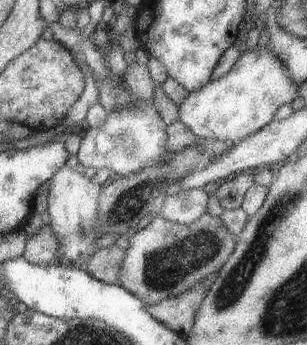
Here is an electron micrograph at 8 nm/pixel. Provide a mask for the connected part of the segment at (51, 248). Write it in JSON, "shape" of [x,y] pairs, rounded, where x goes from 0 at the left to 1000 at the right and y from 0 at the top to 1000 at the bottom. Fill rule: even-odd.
{"shape":[[[140,649],[111,681],[85,690],[72,742],[88,762],[114,768],[186,765],[186,699],[160,649]]]}

